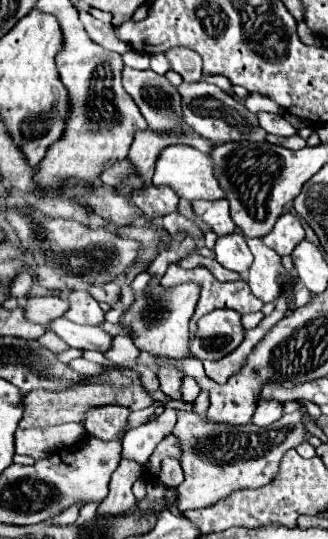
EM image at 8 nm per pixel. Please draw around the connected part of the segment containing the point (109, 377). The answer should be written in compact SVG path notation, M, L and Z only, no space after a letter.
M123 369L123 371L111 371L103 373L97 379L93 379L87 385L79 385L73 389L65 389L61 393L51 393L51 391L31 391L25 395L25 413L23 419L19 421L19 427L51 427L51 425L61 425L67 421L83 423L85 415L93 407L103 407L103 405L123 405L133 411L145 409L153 403L153 399L141 389L141 381L135 371Z

